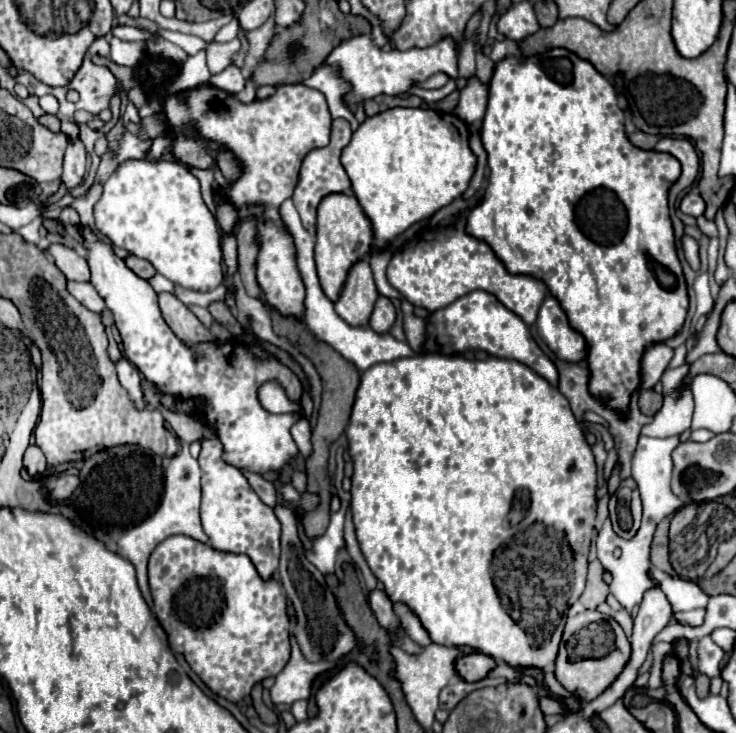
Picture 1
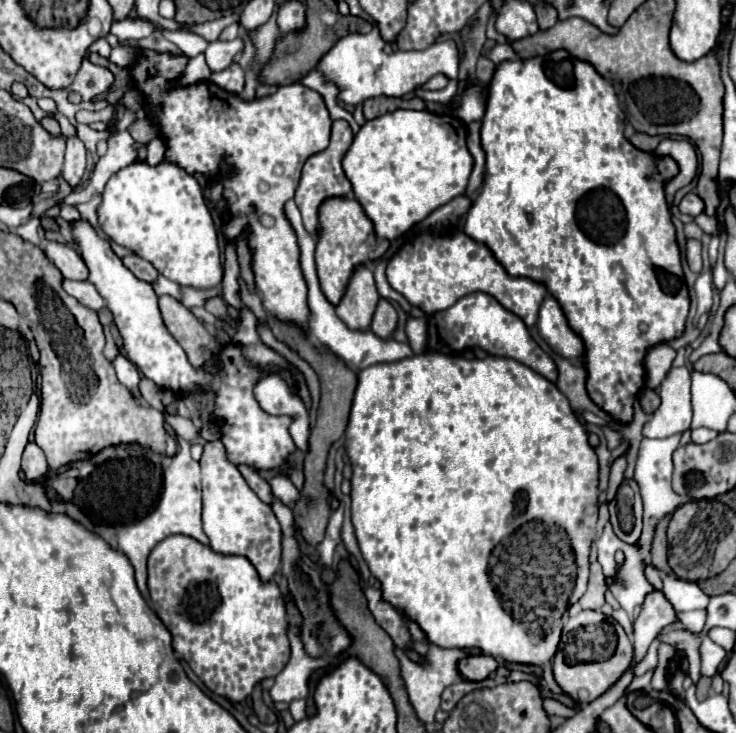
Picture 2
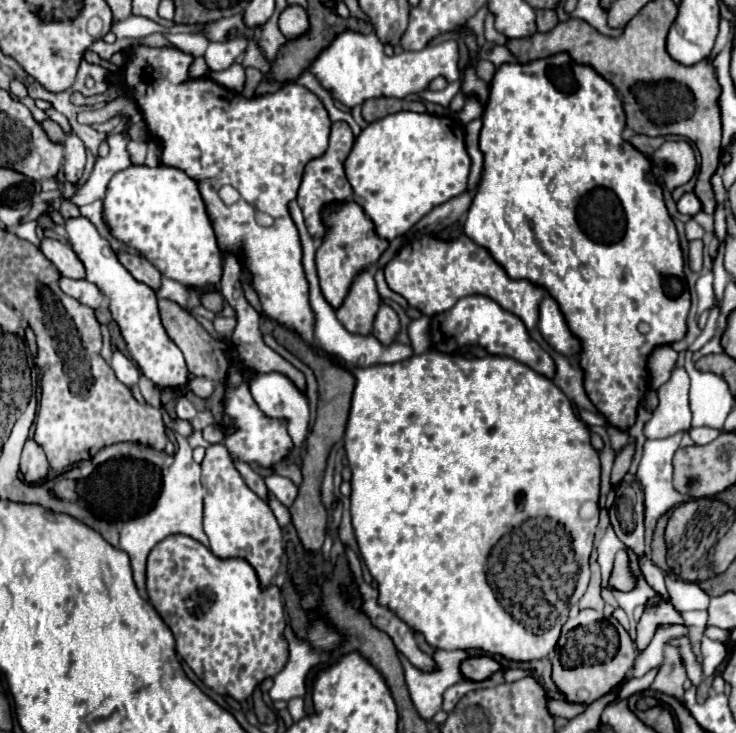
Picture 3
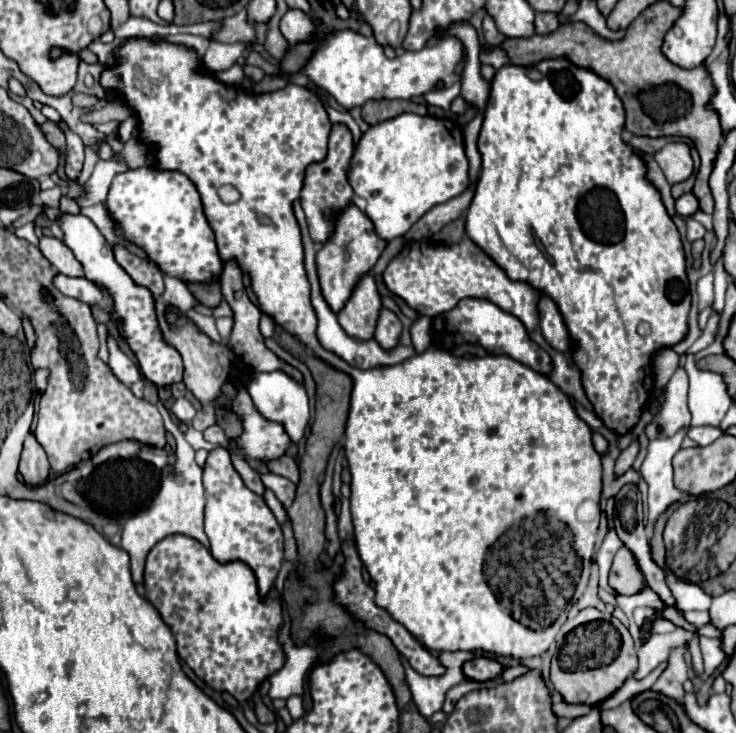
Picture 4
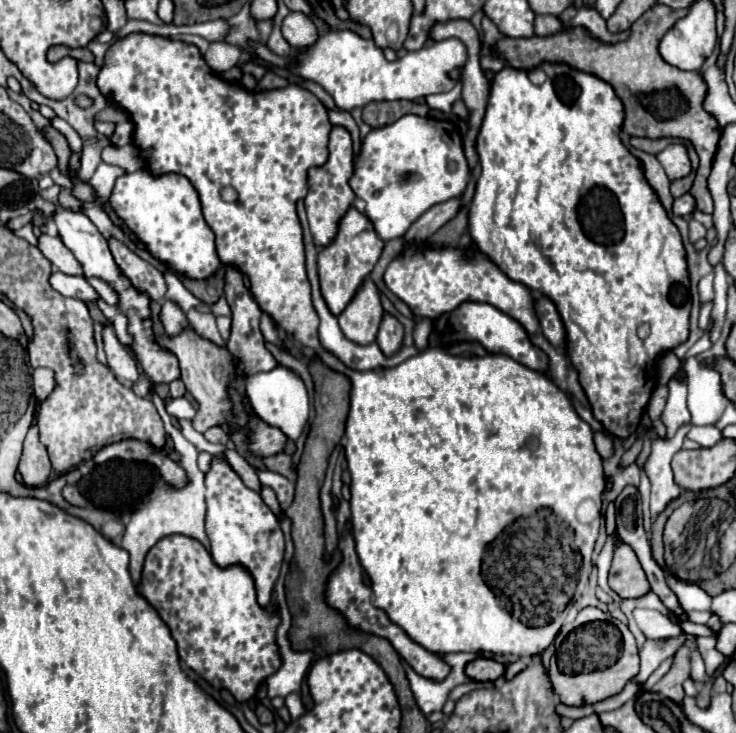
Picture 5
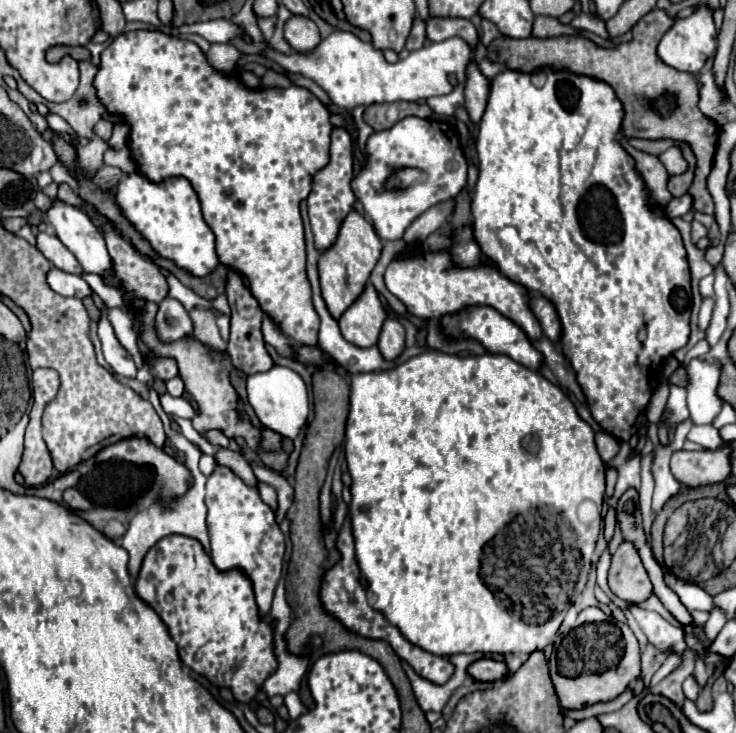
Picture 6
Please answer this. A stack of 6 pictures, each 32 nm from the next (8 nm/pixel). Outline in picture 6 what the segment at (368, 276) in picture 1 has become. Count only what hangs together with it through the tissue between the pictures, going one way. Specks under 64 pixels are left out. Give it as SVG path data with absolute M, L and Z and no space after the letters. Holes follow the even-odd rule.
M372 284L364 288L360 298L342 314L338 320L342 336L358 346L358 348L372 348L378 344L380 328L384 326L386 312L378 298L378 292Z

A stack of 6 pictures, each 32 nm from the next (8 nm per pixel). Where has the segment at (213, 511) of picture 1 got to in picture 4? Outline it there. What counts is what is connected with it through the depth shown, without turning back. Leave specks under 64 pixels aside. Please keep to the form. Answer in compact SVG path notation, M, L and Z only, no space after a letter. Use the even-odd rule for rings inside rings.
M218 448L210 452L204 468L204 488L206 488L206 514L204 528L210 538L210 552L220 562L244 562L256 576L260 598L266 600L278 576L282 556L284 556L284 536L278 520L266 506L264 498L254 494L244 486L240 474L234 470L228 450Z

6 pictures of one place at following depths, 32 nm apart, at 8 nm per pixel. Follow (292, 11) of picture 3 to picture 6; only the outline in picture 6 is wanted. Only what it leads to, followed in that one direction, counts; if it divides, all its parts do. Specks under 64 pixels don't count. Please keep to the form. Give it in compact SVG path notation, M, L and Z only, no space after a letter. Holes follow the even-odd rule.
M292 16L286 22L284 36L286 36L288 44L294 50L298 50L300 54L312 52L312 48L316 48L316 44L320 44L318 26L310 18L304 18L304 16Z

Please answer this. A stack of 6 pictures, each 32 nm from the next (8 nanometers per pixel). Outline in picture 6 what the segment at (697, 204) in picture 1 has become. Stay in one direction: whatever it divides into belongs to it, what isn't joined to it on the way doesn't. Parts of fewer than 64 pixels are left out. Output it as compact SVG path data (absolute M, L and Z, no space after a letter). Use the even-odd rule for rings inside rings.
M684 194L684 196L680 196L680 198L672 198L672 200L666 204L664 216L666 216L668 220L672 220L672 218L678 218L678 216L684 216L690 208L692 208L692 198L690 198L688 194Z

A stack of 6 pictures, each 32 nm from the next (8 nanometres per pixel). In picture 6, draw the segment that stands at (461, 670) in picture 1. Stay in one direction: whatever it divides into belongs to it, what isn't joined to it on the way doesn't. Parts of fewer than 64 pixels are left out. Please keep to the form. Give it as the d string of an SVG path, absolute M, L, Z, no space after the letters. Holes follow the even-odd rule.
M480 658L470 664L468 668L470 676L480 682L496 682L508 676L508 666L504 662L492 660L492 658Z

